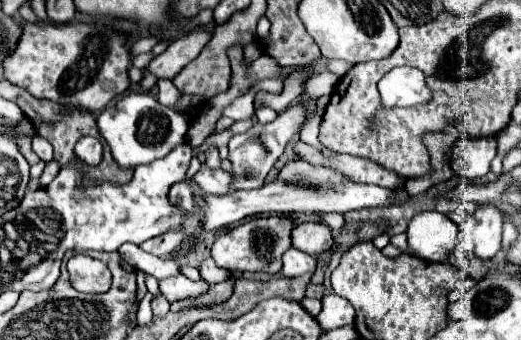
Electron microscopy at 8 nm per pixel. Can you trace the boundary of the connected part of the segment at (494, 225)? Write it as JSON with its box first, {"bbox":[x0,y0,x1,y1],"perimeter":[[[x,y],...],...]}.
{"bbox":[474,204,502,258],"perimeter":[[[484,204],[476,210],[476,230],[474,254],[478,258],[492,258],[500,250],[502,240],[502,212],[494,204]]]}

